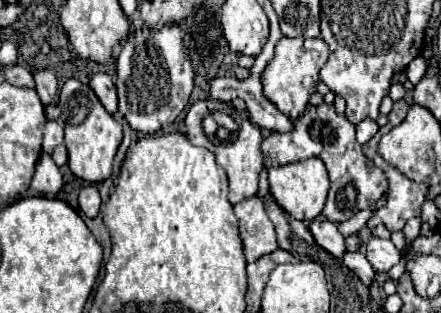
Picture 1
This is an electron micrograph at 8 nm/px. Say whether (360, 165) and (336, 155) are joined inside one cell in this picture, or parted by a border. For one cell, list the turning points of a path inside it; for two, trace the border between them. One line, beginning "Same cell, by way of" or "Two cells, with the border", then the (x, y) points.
Same cell, by way of (360, 157), (346, 158)

